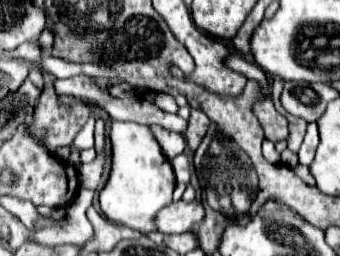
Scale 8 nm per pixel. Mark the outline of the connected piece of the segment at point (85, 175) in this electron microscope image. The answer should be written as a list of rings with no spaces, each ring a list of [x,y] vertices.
[[[100,151],[98,157],[92,163],[80,165],[80,169],[78,169],[78,173],[80,173],[80,187],[96,191],[96,187],[100,183],[100,177],[102,177],[102,171],[104,171],[104,159],[106,159],[106,151]]]

